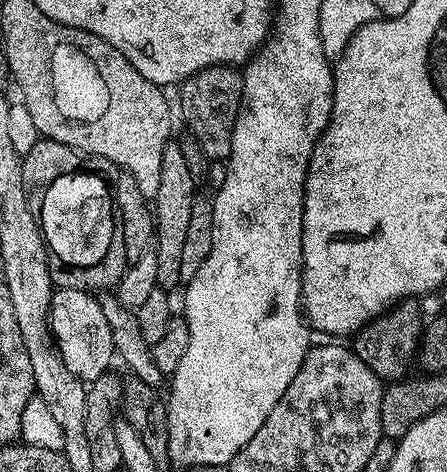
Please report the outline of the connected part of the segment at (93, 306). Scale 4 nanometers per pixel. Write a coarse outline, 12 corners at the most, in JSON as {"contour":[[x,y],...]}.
{"contour":[[57,289],[49,331],[61,362],[91,383],[115,361],[100,300]]}

